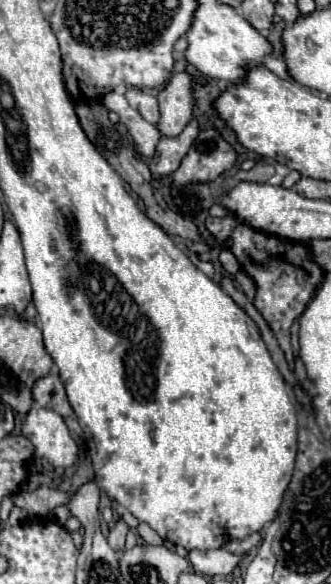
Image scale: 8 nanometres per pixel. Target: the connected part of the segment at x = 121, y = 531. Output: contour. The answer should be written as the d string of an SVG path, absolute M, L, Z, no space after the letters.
M119 519L119 521L115 523L115 527L109 531L107 541L109 541L109 545L111 545L115 551L121 551L121 547L125 545L125 535L127 535L127 531L129 531L129 527L127 527L127 523L125 523L123 519Z

